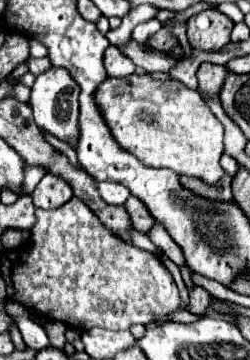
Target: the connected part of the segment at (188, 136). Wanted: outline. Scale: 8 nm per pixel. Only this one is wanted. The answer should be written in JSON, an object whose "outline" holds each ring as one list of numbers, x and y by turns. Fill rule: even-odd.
{"outline":[[134,73,122,79,106,79,96,91,96,101,114,139,144,165,166,167,178,175,198,177,208,185,216,185,224,175,224,169,220,167,224,127,202,97,184,83,154,79,148,73]]}

